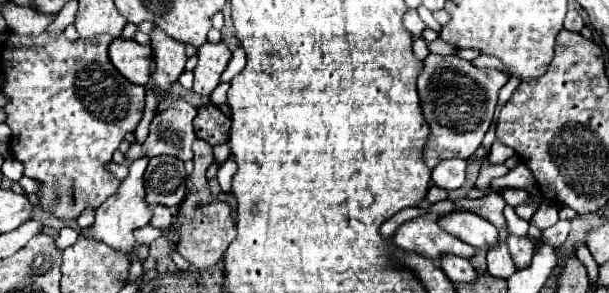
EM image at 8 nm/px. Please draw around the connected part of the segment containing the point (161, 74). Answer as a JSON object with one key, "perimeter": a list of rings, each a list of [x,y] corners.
{"perimeter":[[[157,25],[149,33],[151,47],[155,53],[155,73],[153,81],[159,85],[161,91],[169,91],[169,87],[179,79],[185,69],[185,43],[175,41]]]}

